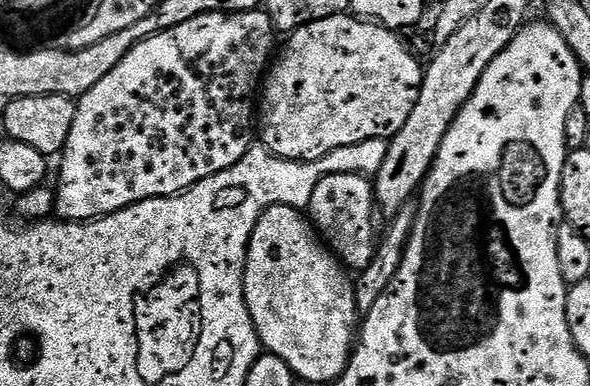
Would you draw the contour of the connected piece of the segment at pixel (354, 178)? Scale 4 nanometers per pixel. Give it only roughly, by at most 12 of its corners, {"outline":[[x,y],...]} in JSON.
{"outline":[[326,173],[307,216],[350,270],[377,254],[373,181]]}

